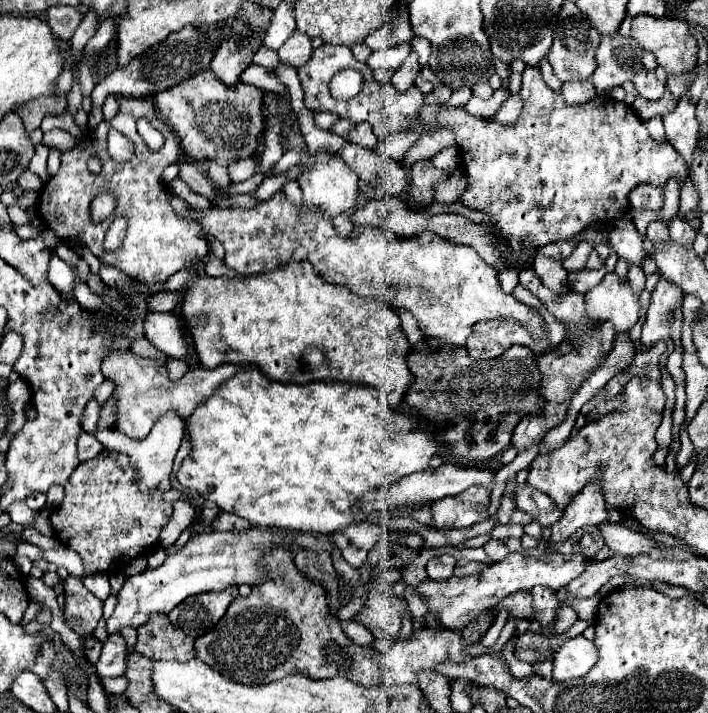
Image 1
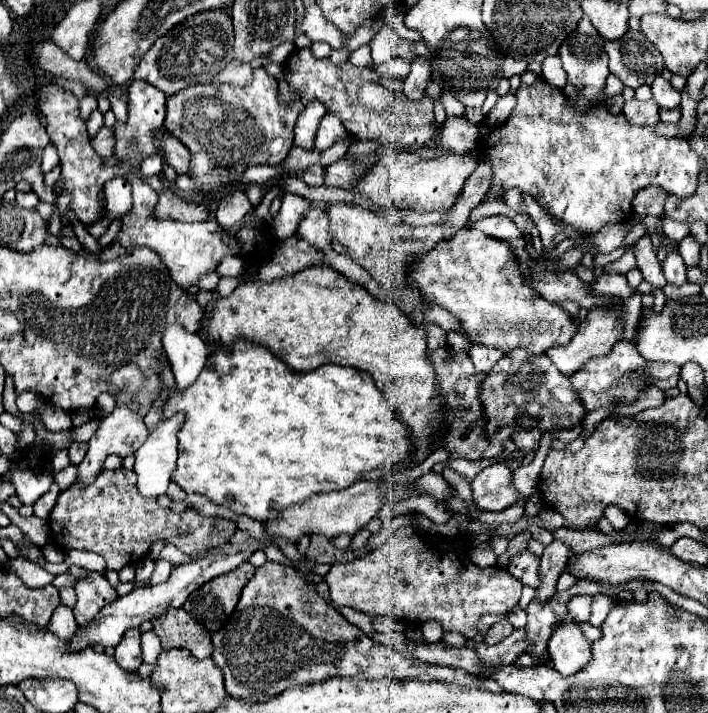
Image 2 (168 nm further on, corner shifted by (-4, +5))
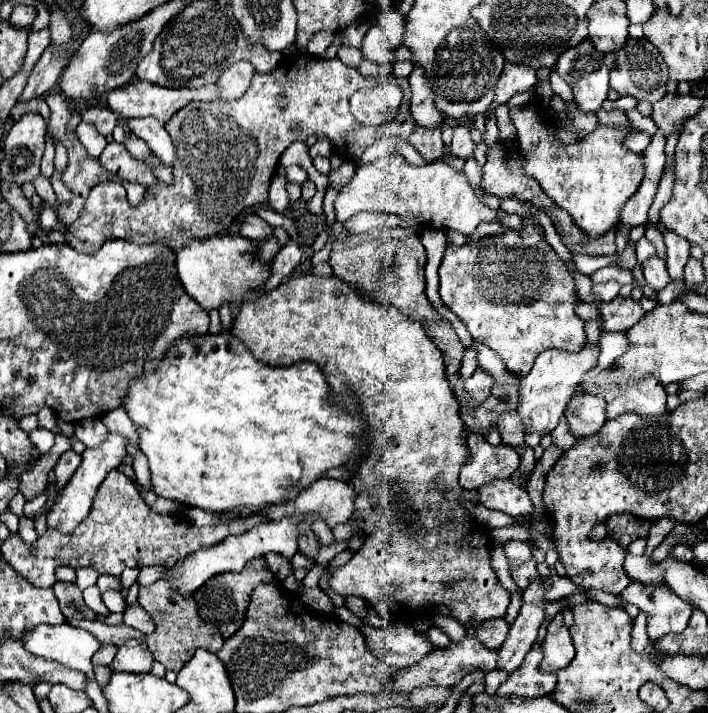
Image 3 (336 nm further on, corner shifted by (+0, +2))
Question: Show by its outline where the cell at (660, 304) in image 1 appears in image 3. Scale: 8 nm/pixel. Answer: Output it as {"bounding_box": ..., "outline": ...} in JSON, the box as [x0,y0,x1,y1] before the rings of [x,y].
{"bounding_box":[663,231,691,281],"outline":[[[665,231],[663,237],[665,237],[665,245],[667,245],[669,275],[673,281],[683,281],[683,267],[685,267],[687,259],[691,257],[691,253],[689,253],[691,243],[687,239],[679,237],[677,233],[671,233],[671,231]]]}

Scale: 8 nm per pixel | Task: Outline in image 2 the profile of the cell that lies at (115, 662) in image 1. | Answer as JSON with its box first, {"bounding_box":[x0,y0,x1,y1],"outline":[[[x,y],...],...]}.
{"bounding_box":[115,628,141,672],"outline":[[[131,628],[123,634],[121,642],[115,646],[115,662],[125,670],[125,672],[135,672],[141,664],[141,632],[137,628]]]}

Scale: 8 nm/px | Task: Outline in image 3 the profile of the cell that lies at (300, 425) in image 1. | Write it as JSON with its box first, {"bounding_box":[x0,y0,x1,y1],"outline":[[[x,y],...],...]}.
{"bounding_box":[123,331,367,513],"outline":[[[225,331],[225,333],[217,333],[217,335],[211,335],[211,333],[195,335],[195,339],[191,339],[191,335],[183,335],[181,341],[175,343],[163,357],[159,357],[155,361],[147,361],[143,375],[129,381],[127,395],[123,397],[123,409],[127,411],[129,419],[137,427],[139,449],[149,459],[153,491],[159,497],[173,499],[173,501],[179,501],[179,503],[187,503],[189,507],[199,507],[199,509],[205,509],[205,511],[221,513],[221,511],[231,511],[231,509],[241,507],[241,505],[259,507],[259,505],[281,503],[285,499],[293,499],[301,489],[305,489],[313,481],[317,481],[327,469],[339,467],[339,465],[355,465],[355,463],[361,461],[363,453],[367,451],[367,437],[365,437],[367,423],[363,421],[357,403],[355,401],[349,401],[347,405],[329,403],[327,395],[329,395],[329,385],[327,385],[325,373],[319,371],[319,365],[309,363],[309,361],[301,361],[301,363],[295,363],[291,367],[263,365],[261,361],[257,361],[251,355],[251,351],[237,337],[233,337],[231,333]]]}

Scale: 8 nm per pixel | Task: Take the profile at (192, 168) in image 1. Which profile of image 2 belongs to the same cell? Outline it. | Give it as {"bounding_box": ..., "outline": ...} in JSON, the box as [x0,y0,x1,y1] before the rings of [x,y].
{"bounding_box":[163,134,191,174],"outline":[[[165,134],[163,136],[163,156],[169,166],[173,166],[179,174],[189,174],[189,164],[191,164],[191,152],[187,146],[183,146],[177,138]]]}

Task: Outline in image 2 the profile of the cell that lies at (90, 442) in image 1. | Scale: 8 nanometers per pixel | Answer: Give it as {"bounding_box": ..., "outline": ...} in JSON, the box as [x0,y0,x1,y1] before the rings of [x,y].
{"bounding_box":[69,442,87,464],"outline":[[[71,442],[71,446],[69,446],[71,464],[81,464],[85,454],[87,454],[87,444],[85,442]]]}

